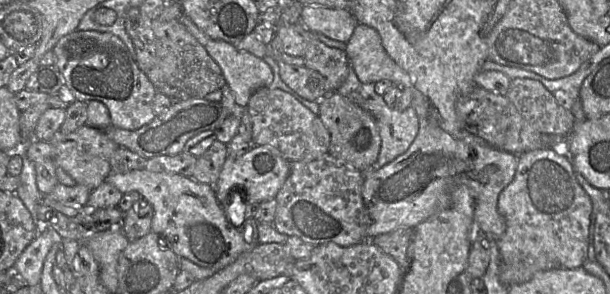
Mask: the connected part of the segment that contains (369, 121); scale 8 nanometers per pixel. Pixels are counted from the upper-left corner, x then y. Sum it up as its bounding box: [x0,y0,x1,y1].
[317,92,381,171]

